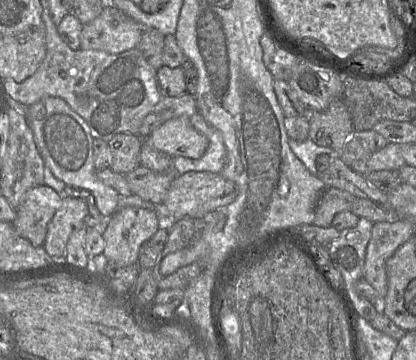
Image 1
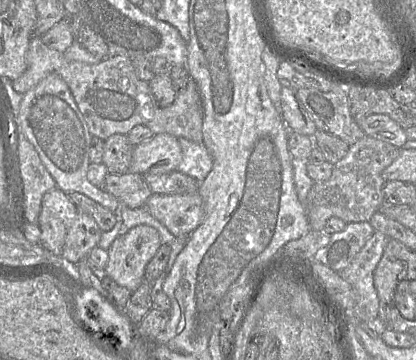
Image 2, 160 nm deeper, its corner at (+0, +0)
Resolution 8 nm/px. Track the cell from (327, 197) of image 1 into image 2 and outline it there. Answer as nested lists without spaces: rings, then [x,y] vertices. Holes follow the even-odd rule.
[[[365,135],[349,146],[345,157],[334,164],[329,179],[314,182],[306,199],[306,216],[312,230],[323,230],[331,217],[342,219],[345,223],[366,222],[385,202],[382,172],[399,155],[400,148]]]

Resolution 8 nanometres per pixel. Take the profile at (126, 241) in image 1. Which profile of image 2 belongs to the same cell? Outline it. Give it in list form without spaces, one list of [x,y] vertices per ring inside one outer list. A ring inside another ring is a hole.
[[[137,225],[119,234],[108,248],[108,262],[104,268],[105,275],[131,293],[144,281],[145,268],[161,245],[159,232],[149,225]]]

